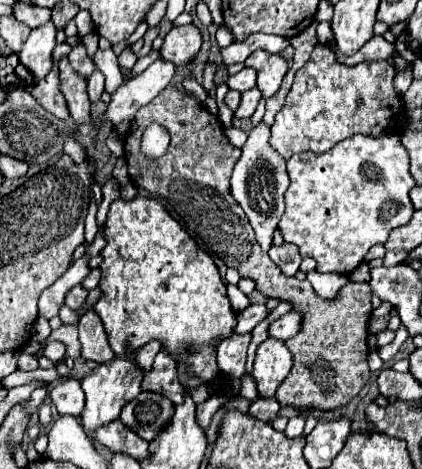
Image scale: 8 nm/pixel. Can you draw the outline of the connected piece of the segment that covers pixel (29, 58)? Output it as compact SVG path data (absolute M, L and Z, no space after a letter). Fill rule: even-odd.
M47 21L29 33L25 47L19 51L19 61L31 71L35 81L41 81L53 67L53 49L57 45L55 31L53 21Z

